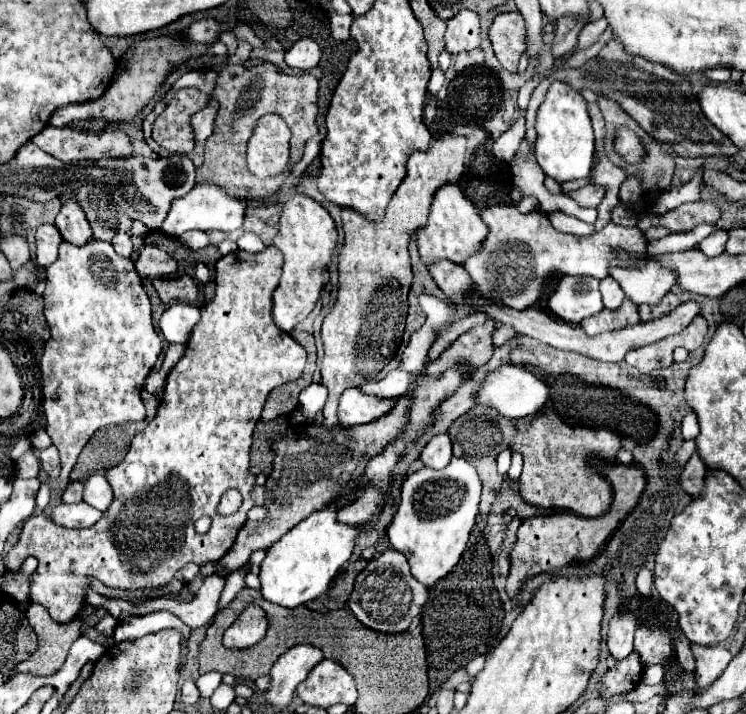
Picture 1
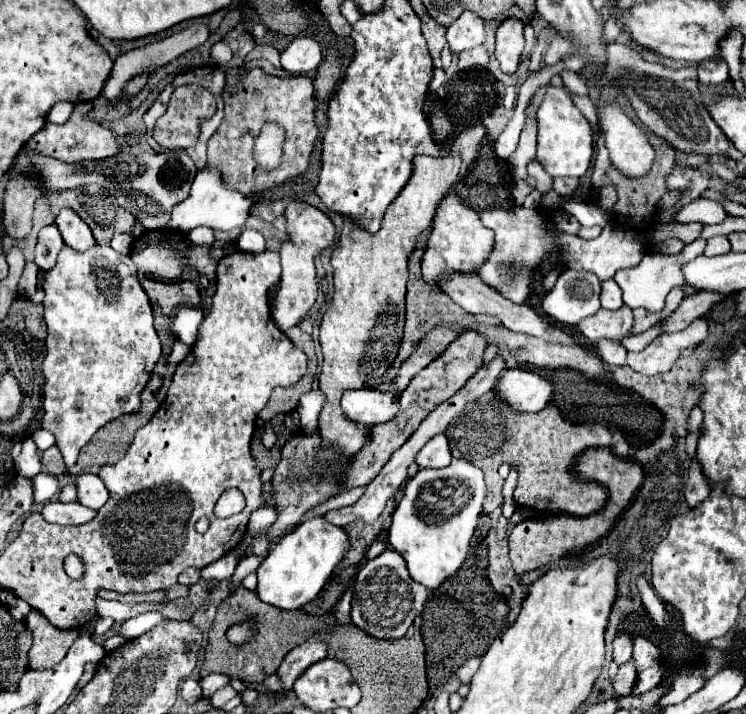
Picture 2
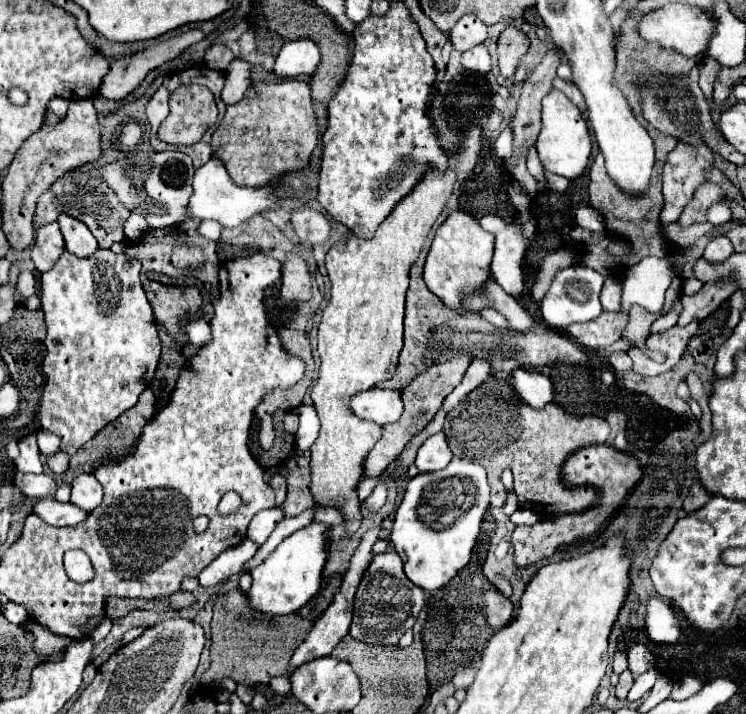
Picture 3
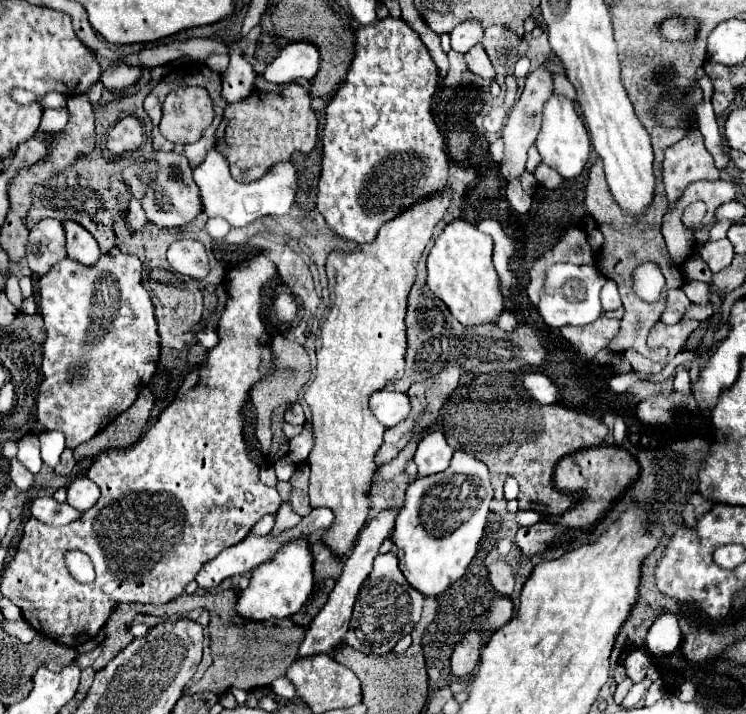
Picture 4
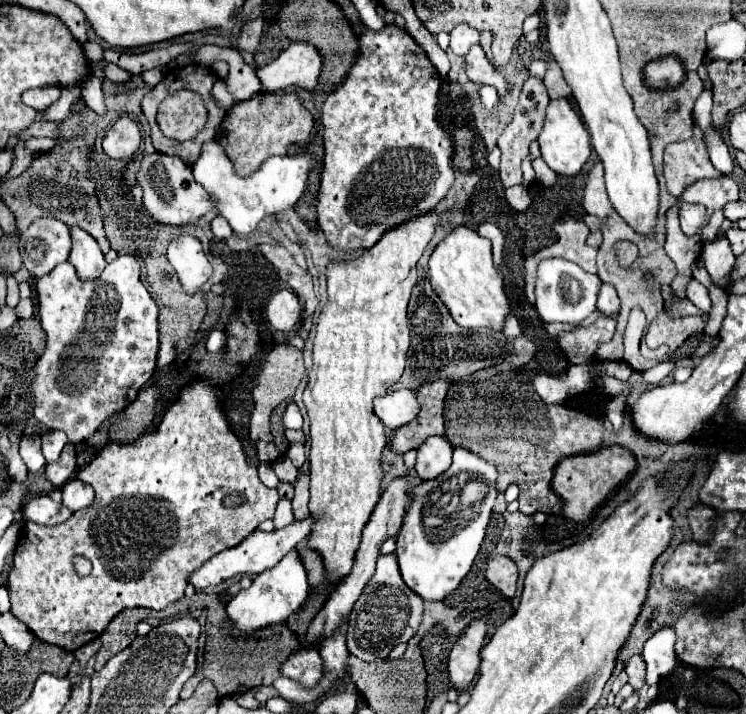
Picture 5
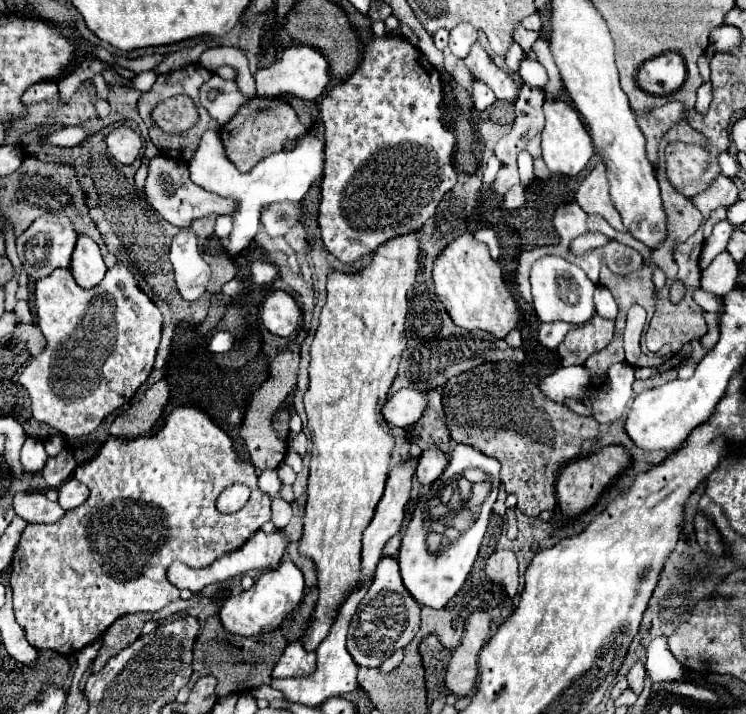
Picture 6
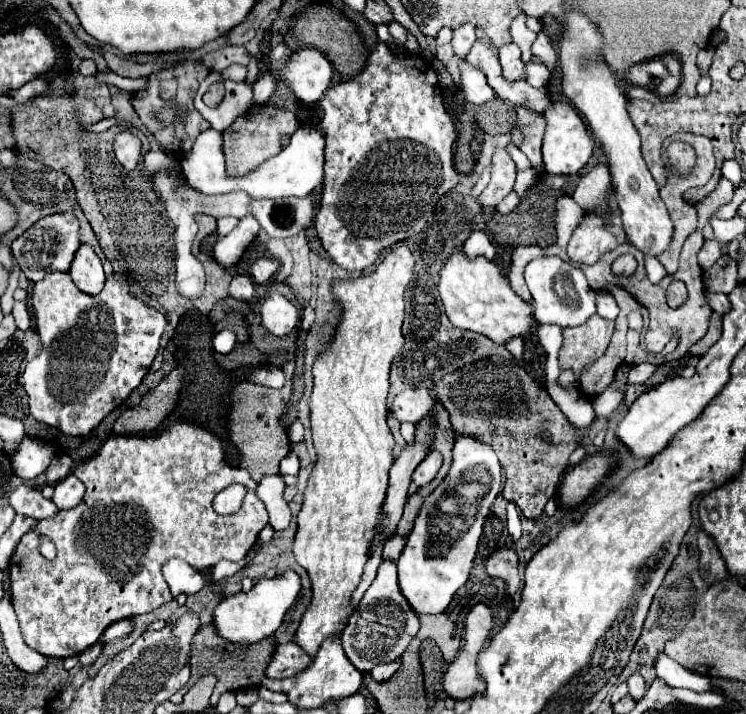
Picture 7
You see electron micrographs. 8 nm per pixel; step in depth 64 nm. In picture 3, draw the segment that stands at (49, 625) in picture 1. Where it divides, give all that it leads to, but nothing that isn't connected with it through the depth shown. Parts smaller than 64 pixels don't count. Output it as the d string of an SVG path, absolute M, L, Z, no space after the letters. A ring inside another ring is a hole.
M34 618L28 620L28 628L34 634L34 654L44 660L54 658L56 654L60 654L60 650L64 650L72 642L72 638L54 634L46 626L40 626Z

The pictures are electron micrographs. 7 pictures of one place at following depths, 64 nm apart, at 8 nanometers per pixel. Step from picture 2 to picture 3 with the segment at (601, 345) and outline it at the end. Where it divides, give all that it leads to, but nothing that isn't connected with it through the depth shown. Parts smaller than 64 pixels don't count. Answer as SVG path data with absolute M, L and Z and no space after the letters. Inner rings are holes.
M612 352L608 356L608 363L618 374L632 369L632 361L627 352Z

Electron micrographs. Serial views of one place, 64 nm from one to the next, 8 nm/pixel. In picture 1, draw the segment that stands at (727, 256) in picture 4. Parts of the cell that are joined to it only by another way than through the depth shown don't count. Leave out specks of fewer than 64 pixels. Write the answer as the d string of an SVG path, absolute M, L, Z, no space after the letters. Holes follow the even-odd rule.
M718 228L718 230L714 230L708 238L704 238L698 248L700 248L704 254L708 254L708 256L718 256L720 252L724 252L726 240L728 240L728 230L726 230L726 228Z

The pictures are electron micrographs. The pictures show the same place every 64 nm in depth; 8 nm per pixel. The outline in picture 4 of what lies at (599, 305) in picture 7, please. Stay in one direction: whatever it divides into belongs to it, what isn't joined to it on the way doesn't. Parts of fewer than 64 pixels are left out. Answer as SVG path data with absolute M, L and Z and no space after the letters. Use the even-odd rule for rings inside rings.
M606 282L604 284L604 288L602 288L602 292L600 292L600 300L602 300L602 308L606 310L606 312L610 312L610 310L618 310L620 306L622 306L622 300L620 300L620 292L618 292L618 288L616 288L616 282Z

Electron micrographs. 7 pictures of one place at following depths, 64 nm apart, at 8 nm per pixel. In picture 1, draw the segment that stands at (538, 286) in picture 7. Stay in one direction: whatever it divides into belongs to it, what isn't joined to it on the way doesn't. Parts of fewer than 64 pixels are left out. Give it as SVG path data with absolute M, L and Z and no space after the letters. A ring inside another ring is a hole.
M562 278L556 292L548 298L548 308L562 320L570 324L580 324L584 318L590 318L598 312L604 310L602 296L598 290L598 280L596 278Z

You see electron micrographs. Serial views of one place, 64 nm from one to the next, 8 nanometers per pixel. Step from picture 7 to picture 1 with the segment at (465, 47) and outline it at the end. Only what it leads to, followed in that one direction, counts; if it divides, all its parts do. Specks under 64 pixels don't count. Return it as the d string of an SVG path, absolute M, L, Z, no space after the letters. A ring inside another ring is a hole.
M460 10L454 18L448 20L446 28L446 52L460 54L480 46L480 22L478 14L472 10Z

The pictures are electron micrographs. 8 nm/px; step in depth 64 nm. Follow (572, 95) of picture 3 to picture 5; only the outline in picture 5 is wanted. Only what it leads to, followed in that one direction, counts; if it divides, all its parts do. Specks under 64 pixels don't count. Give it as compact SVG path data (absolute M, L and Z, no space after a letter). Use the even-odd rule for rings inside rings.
M548 60L548 70L546 70L546 76L544 76L544 82L548 86L550 98L560 98L560 96L568 98L572 94L572 88L566 84L560 66L554 60Z

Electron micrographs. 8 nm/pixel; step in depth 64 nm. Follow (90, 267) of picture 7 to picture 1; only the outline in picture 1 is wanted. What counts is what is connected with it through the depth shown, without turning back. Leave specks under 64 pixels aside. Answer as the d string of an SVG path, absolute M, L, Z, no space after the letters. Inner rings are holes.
M68 198L62 202L62 208L56 216L56 228L60 230L62 238L72 242L72 244L84 244L92 238L90 224L86 220L82 206L76 202L76 198Z

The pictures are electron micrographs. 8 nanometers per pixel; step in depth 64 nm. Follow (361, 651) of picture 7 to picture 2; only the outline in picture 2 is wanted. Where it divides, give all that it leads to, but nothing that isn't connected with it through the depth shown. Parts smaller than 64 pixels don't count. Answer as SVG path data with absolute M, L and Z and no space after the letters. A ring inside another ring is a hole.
M388 548L374 560L360 566L354 578L352 622L374 638L402 638L414 618L422 612L428 598L428 588L414 582L406 570L406 560L396 550Z

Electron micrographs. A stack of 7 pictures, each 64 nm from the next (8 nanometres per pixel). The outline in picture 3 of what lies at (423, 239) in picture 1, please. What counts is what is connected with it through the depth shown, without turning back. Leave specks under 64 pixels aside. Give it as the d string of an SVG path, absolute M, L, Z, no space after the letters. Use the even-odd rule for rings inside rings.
M452 210L446 220L438 226L430 252L424 264L424 282L426 286L450 308L464 310L460 294L478 290L488 278L488 266L492 260L494 236L486 232L478 220L466 210Z

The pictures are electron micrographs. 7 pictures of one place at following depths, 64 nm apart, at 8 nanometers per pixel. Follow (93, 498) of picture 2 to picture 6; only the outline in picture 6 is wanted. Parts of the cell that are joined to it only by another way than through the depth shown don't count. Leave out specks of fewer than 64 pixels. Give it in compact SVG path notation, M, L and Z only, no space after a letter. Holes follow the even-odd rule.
M74 476L68 478L60 488L58 488L58 504L64 510L74 510L80 504L84 504L88 500L88 486L84 486L82 482L78 482Z

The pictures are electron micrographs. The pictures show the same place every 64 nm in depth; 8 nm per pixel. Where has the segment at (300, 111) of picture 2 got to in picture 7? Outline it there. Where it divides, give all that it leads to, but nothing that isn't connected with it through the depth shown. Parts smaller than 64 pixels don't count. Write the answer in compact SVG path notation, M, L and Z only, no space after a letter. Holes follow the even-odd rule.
M256 104L242 116L234 120L230 128L226 128L224 134L224 156L226 156L226 168L232 176L244 176L252 172L256 166L260 166L270 156L276 156L282 150L282 136L294 134L300 128L296 114L274 106L274 104Z

